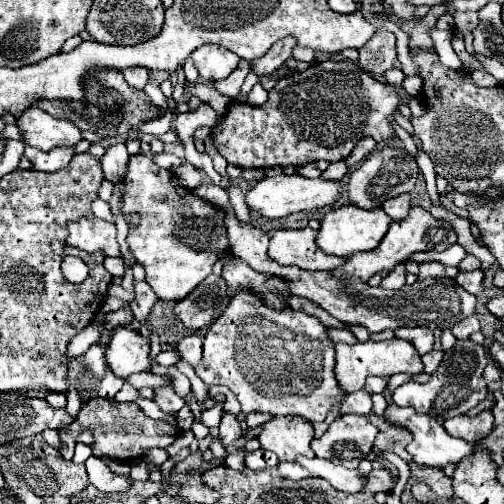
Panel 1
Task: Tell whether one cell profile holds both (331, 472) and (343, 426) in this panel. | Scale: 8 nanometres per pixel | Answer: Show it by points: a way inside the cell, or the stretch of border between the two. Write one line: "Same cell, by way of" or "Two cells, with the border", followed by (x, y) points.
Two cells, with the border (315, 456), (319, 457), (320, 459), (328, 459), (328, 461), (333, 461), (334, 463), (340, 464), (342, 467), (345, 467), (349, 470), (357, 469)

